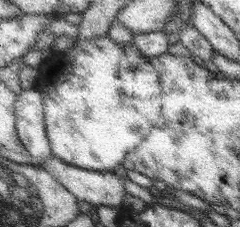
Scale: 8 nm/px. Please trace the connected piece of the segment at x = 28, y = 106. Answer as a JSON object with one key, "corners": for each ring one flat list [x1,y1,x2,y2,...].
{"corners":[[32,87,20,94,16,105,19,139,32,155,33,165,40,166,54,156,47,133,44,97]]}

